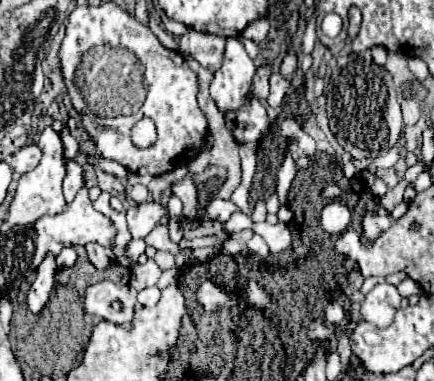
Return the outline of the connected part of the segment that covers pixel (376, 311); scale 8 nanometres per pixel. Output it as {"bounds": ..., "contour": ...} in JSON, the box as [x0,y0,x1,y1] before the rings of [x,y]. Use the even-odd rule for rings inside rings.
{"bounds":[361,283,401,327],"contour":[[[379,283],[367,293],[365,301],[361,303],[361,315],[375,327],[389,327],[393,323],[395,313],[399,311],[399,305],[401,295],[397,287],[389,283]]]}

